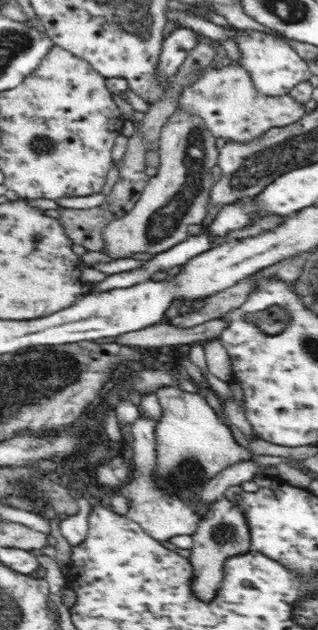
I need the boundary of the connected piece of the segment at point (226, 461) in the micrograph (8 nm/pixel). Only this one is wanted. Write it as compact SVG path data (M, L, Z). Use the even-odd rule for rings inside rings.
M188 355L181 359L183 367L187 370L191 380L197 386L197 395L185 392L178 387L161 387L157 389L156 396L163 409L163 417L158 419L155 428L156 466L154 467L155 483L167 495L176 495L185 501L190 501L199 517L203 517L209 510L201 500L195 498L195 493L201 491L203 485L209 483L219 471L239 463L249 461L255 455L247 447L241 446L229 429L224 424L213 407L209 406L202 394L201 369L189 360Z

